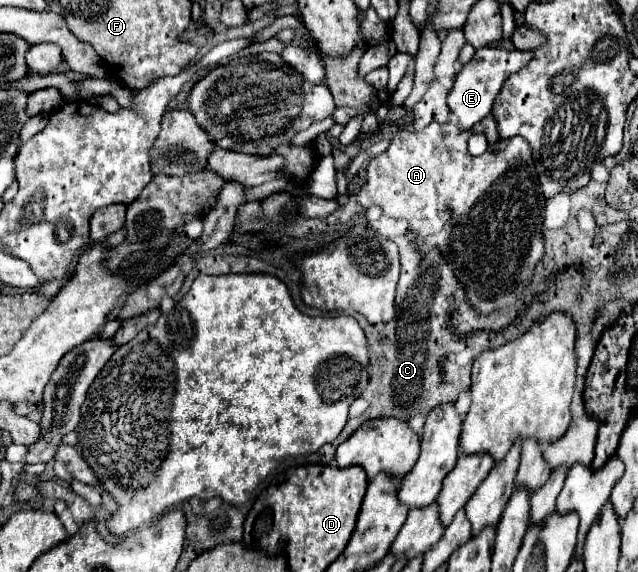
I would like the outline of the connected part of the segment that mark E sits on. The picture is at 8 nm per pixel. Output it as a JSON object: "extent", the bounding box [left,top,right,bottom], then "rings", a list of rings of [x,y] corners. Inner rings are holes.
{"extent":[448,48,532,130],"rings":[[[480,48],[480,50],[476,50],[472,62],[460,70],[460,74],[454,80],[454,86],[448,92],[448,106],[466,130],[490,114],[494,100],[496,100],[502,84],[506,82],[506,78],[510,74],[518,72],[524,64],[528,64],[530,56],[532,56],[532,50],[516,50],[516,48],[514,50],[504,50],[504,48]]]}

